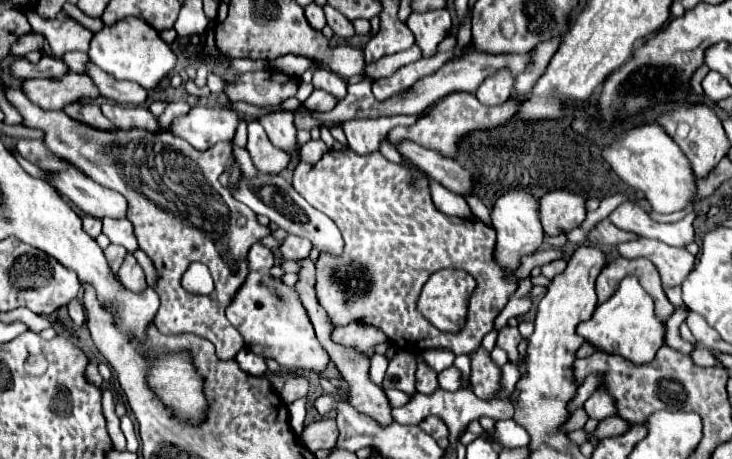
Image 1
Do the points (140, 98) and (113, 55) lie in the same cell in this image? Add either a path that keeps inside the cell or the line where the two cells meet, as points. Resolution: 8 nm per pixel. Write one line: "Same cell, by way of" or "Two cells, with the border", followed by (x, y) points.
Two cells, with the border (91, 62), (100, 67), (100, 69), (107, 71), (110, 75), (113, 75), (113, 78), (133, 81), (149, 92)

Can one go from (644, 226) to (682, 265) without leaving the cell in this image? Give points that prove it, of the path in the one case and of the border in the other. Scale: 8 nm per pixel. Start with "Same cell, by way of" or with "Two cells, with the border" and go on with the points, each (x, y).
Two cells, with the border (637, 238), (655, 239), (674, 247), (685, 247)

